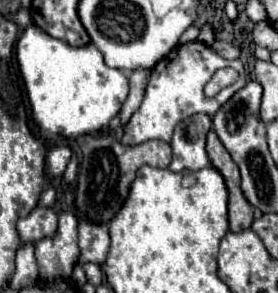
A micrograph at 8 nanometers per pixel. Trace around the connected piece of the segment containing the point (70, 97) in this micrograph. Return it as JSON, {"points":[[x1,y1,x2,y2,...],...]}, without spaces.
{"points":[[34,24,22,30,16,44,16,60,26,82,32,118,40,134,56,144,98,132,120,112,128,96,128,78,120,70,106,66,94,44,74,48,50,38]]}

